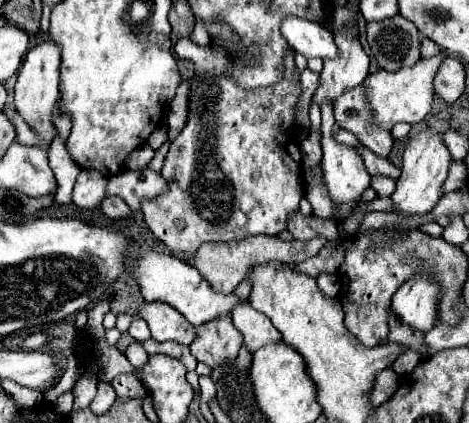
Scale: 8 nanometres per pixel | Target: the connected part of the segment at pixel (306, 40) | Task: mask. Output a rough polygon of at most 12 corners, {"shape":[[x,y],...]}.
{"shape":[[286,16],[282,34],[306,58],[334,58],[334,34]]}

